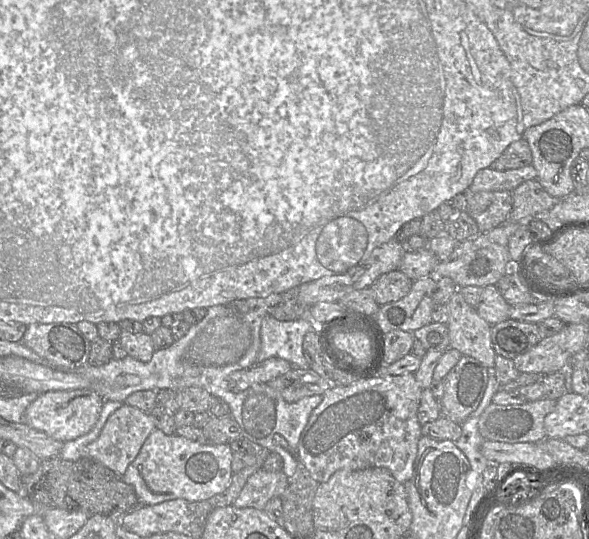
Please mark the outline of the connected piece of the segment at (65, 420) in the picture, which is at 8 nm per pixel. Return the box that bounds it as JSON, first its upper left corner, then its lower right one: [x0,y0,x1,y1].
[24,389,104,442]

